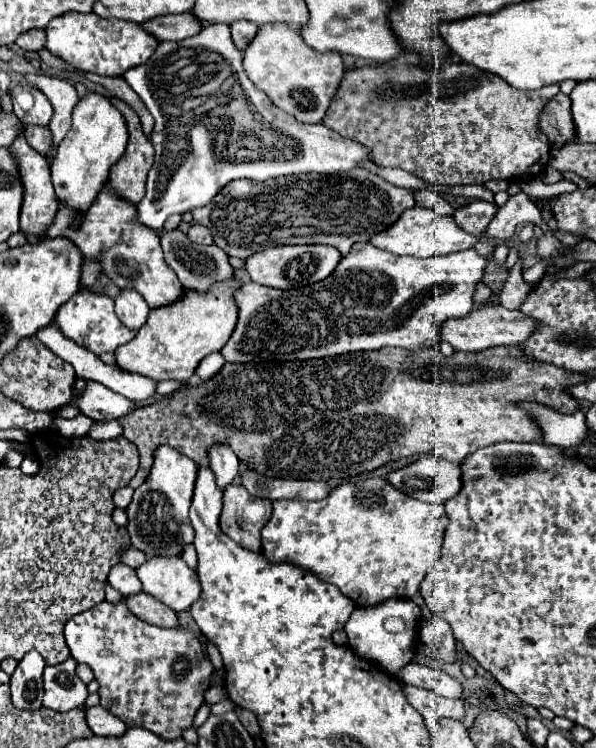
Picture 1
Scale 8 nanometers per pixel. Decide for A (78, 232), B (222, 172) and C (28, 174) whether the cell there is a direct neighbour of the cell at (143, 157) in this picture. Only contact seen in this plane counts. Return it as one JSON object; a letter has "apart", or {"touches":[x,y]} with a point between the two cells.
{"A":{"touches":[120,194]},"B":{"touches":[150,167]},"C":"apart"}

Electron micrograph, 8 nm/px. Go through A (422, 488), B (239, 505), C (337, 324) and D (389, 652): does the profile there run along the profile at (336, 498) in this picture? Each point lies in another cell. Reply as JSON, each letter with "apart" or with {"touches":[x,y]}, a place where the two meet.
{"A":{"touches":[410,496]},"B":{"touches":[263,526]},"C":"apart","D":{"touches":[383,603]}}

